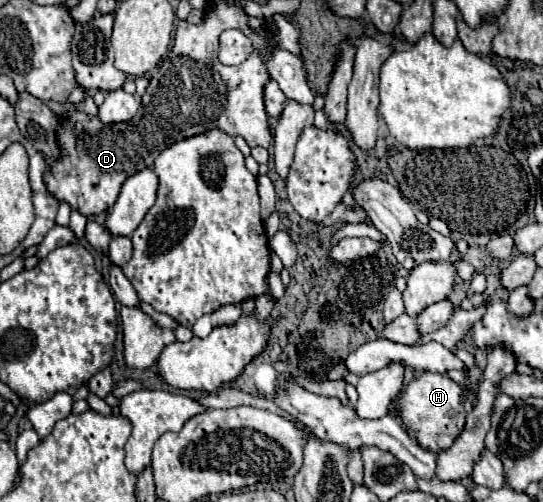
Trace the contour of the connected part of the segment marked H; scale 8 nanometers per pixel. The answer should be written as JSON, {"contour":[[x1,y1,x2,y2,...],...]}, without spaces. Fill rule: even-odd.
{"contour":[[423,372,421,376,409,382,407,390,401,392,401,398,393,402,393,406,399,408,405,428,411,428,411,432,419,432,415,440,423,448,431,452,439,452,453,444,453,434,459,436,459,432,463,430,463,424,465,424,463,402,465,402,463,390,459,388,457,382,453,382,449,376,443,376,443,374]]}

